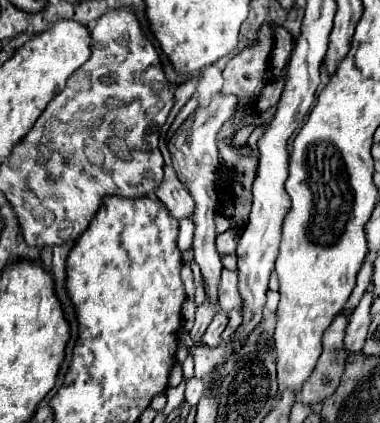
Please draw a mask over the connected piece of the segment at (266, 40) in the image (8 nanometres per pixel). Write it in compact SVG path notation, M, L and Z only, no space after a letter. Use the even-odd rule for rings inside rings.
M264 24L258 30L258 40L248 46L246 50L238 52L232 60L228 60L226 68L222 70L224 86L222 94L234 94L238 100L260 96L264 86L264 74L270 66L270 54L274 46L274 26Z

